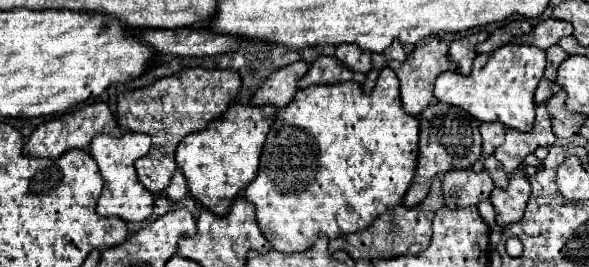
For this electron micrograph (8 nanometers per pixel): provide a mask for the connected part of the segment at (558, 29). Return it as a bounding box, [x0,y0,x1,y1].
[513,17,573,51]

